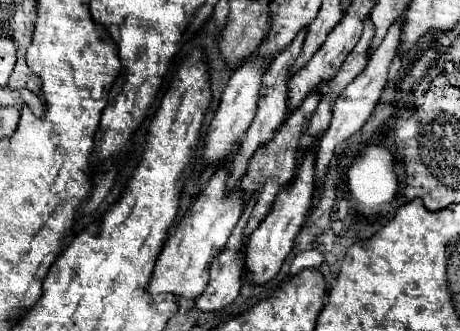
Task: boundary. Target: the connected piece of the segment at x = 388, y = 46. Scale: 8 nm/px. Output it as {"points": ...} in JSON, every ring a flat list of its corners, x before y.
{"points":[[399,17,397,21,393,21,393,25,389,27,385,39,381,41,381,45,371,53,369,57,369,63,367,67,345,87,345,91,341,91,341,95,337,97,335,105,333,105,333,119,331,119,331,125,329,129,323,133,321,141,319,141,319,147,317,147,317,161,315,161,315,175,317,175,317,187,323,183,325,179,325,173,327,173,327,165,333,157,333,151,339,143,343,143,347,137,351,137,353,133,357,133,365,121,371,117,375,105,379,103,379,97,383,93,383,87,387,83,387,75,389,75,389,65,393,61,393,57,397,55,399,51,399,45,401,45,401,33,403,33,403,17]]}

